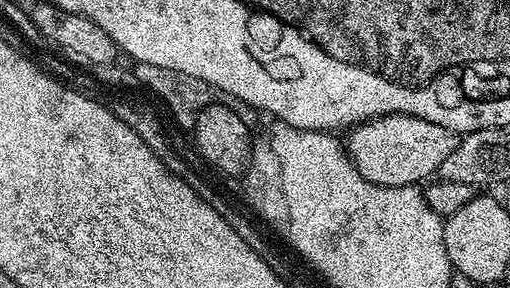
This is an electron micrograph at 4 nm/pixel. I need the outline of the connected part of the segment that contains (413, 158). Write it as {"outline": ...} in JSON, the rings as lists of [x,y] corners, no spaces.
{"outline":[[[390,114],[359,123],[346,142],[346,153],[356,171],[368,182],[379,186],[416,186],[423,178],[435,175],[448,157],[458,150],[455,133],[437,129],[436,135],[423,134],[430,124],[406,114]]]}

